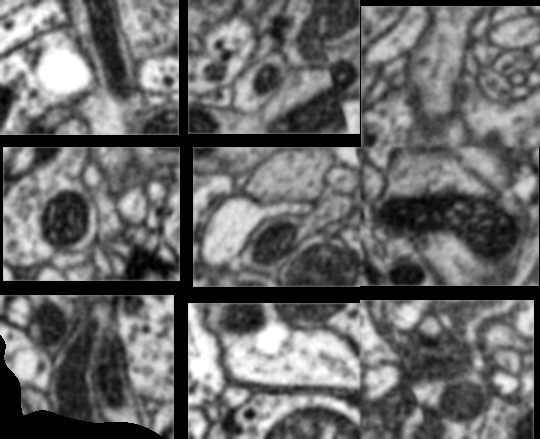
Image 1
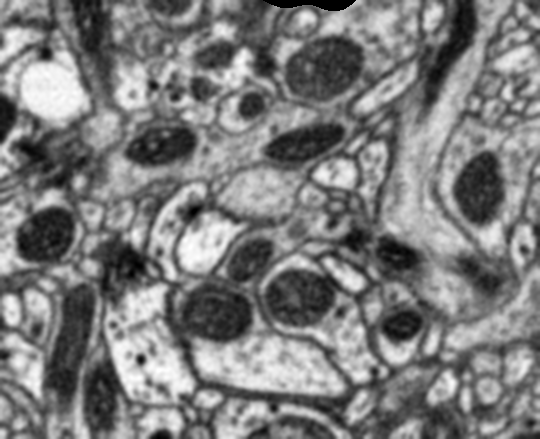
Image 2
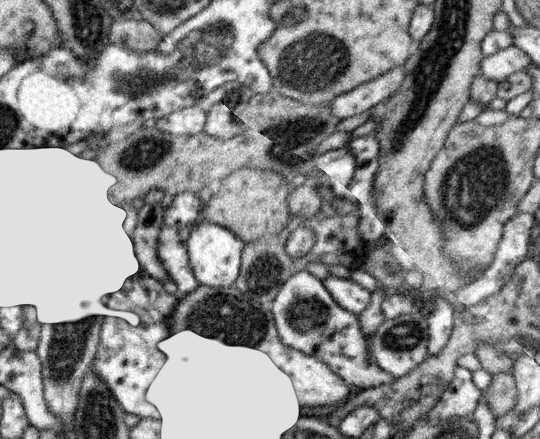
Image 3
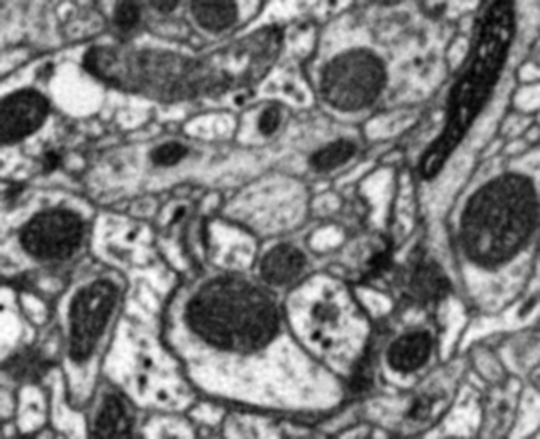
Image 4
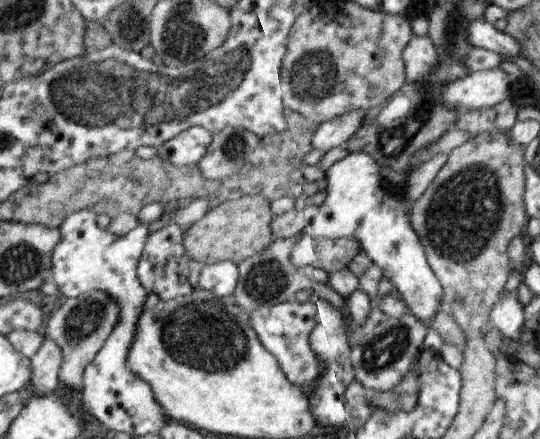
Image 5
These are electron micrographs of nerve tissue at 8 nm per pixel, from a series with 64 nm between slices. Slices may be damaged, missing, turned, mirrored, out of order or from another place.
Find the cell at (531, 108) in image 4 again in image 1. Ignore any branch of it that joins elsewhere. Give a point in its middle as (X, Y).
(520, 34)

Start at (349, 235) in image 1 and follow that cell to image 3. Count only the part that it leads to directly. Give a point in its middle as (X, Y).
(354, 299)

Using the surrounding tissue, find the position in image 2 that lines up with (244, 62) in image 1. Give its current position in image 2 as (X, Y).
(232, 83)

